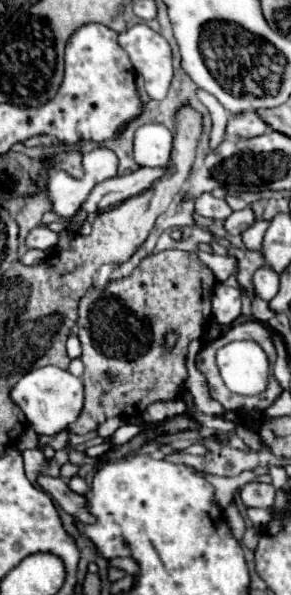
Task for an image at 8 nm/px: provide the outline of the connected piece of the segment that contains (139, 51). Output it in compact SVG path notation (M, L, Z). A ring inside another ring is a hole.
M135 25L127 29L117 41L127 51L135 71L143 75L149 99L165 99L173 79L169 43L147 25Z

